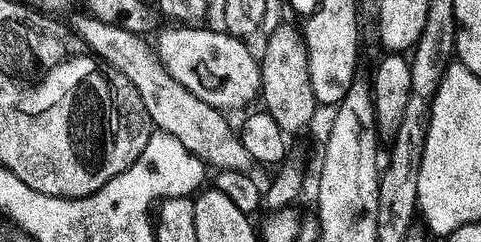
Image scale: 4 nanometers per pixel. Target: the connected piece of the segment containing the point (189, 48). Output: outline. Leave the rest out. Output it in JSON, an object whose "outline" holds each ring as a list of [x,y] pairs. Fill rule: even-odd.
{"outline":[[[177,26],[163,28],[156,37],[154,51],[165,70],[182,87],[196,95],[204,103],[225,113],[240,111],[259,100],[262,91],[262,66],[259,58],[252,53],[250,45],[225,31],[208,31],[206,27]]]}

